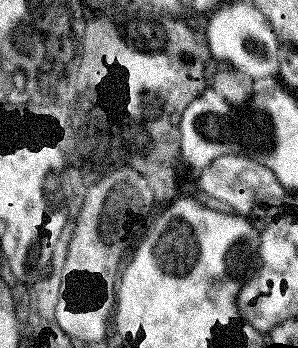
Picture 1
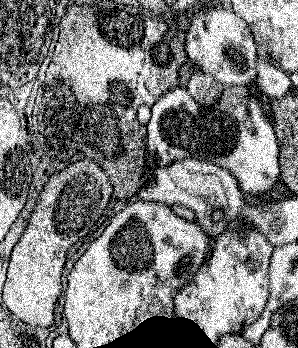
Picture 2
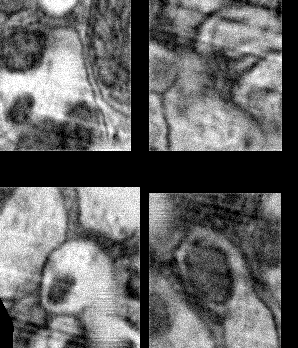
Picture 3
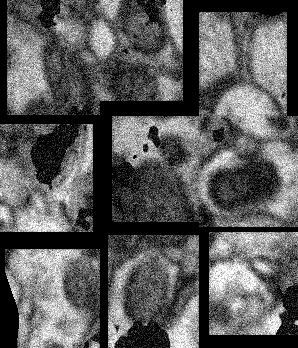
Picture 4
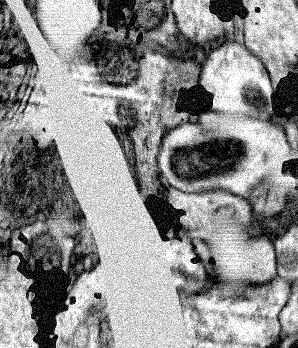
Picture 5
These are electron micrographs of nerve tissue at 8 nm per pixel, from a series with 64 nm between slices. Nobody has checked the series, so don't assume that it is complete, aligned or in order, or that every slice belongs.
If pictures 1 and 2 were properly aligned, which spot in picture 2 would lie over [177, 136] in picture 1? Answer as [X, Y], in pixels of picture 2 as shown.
[142, 132]

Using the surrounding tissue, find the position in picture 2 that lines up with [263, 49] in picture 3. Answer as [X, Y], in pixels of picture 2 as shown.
[175, 201]

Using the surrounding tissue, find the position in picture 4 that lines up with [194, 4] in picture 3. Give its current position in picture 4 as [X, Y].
[295, 210]

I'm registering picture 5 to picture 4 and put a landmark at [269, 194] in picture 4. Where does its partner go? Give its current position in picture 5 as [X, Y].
[233, 171]

